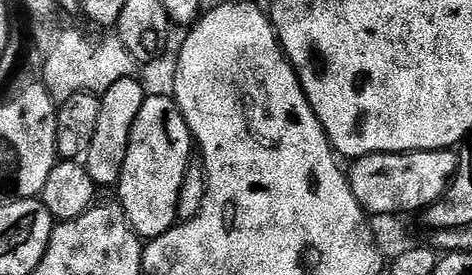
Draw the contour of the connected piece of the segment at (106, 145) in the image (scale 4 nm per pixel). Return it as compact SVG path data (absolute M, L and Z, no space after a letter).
M134 76L122 77L99 97L100 104L94 138L82 162L97 187L117 185L123 170L124 158L127 157L132 126L135 124L136 116L146 97L141 79Z

